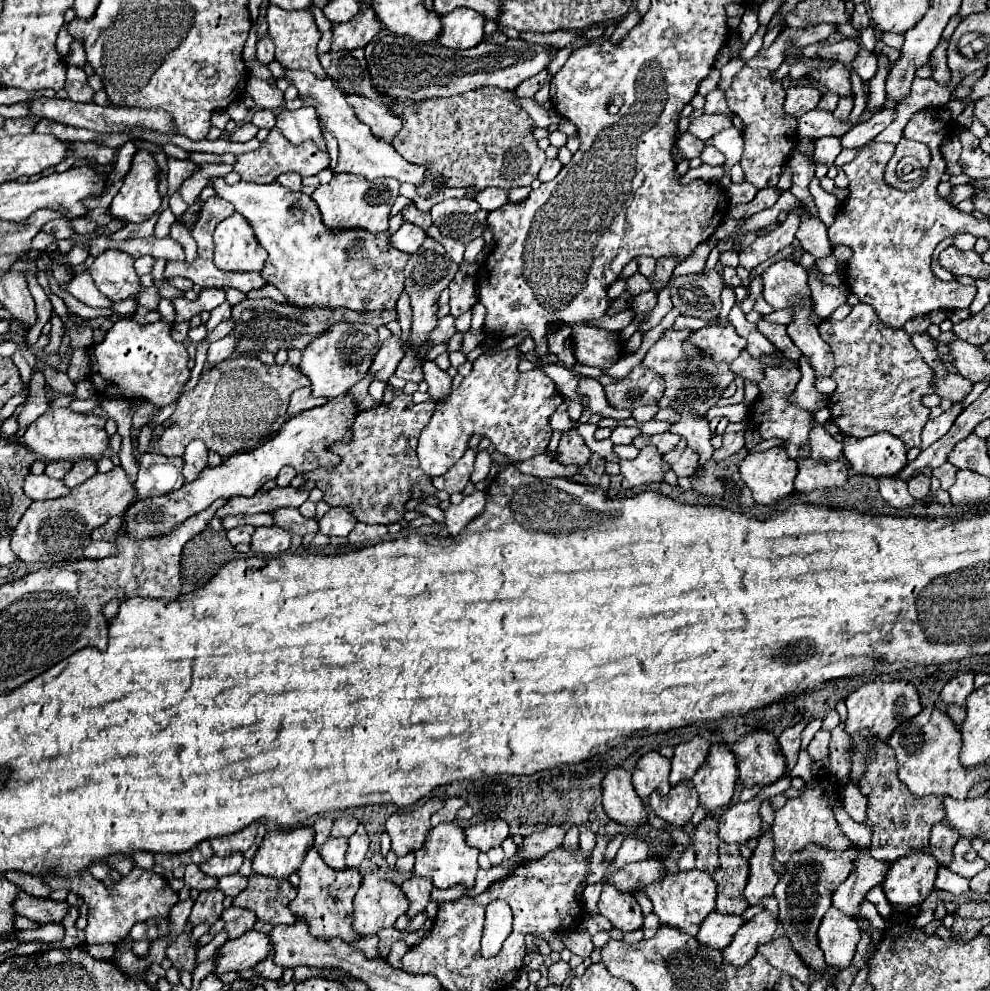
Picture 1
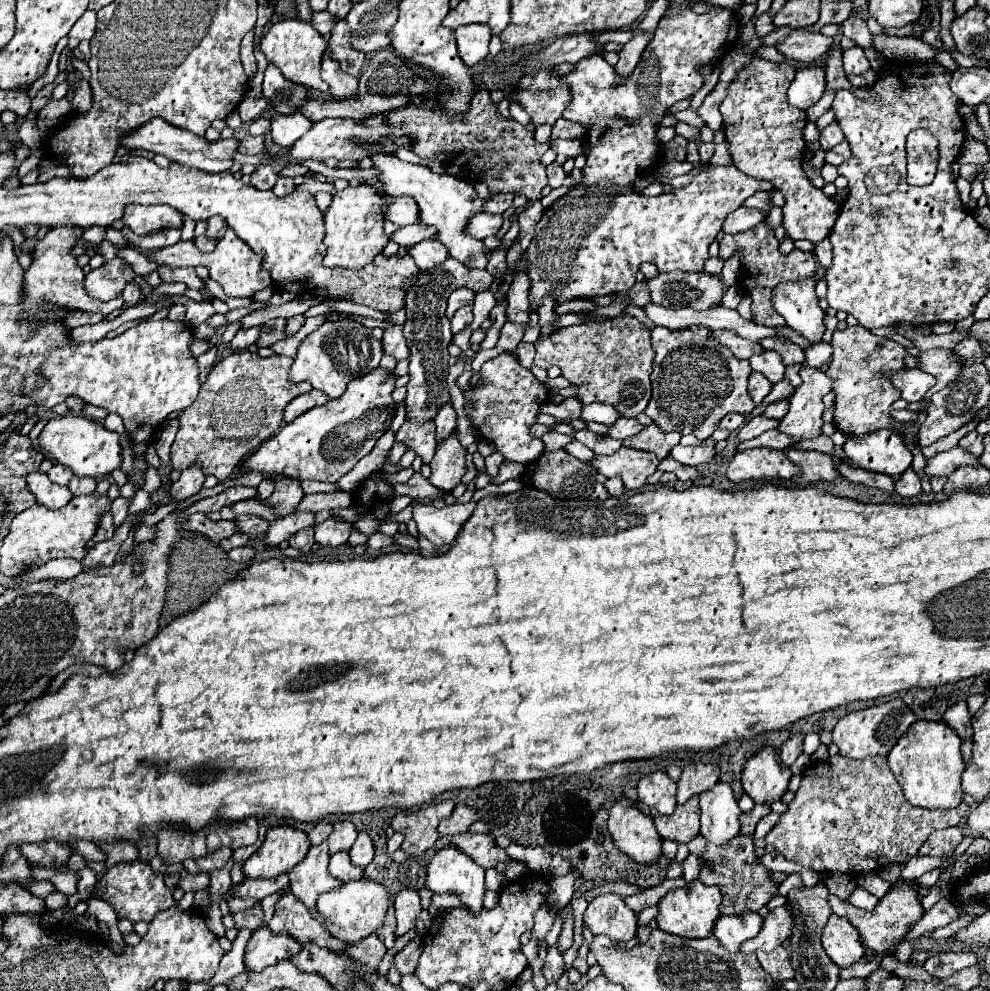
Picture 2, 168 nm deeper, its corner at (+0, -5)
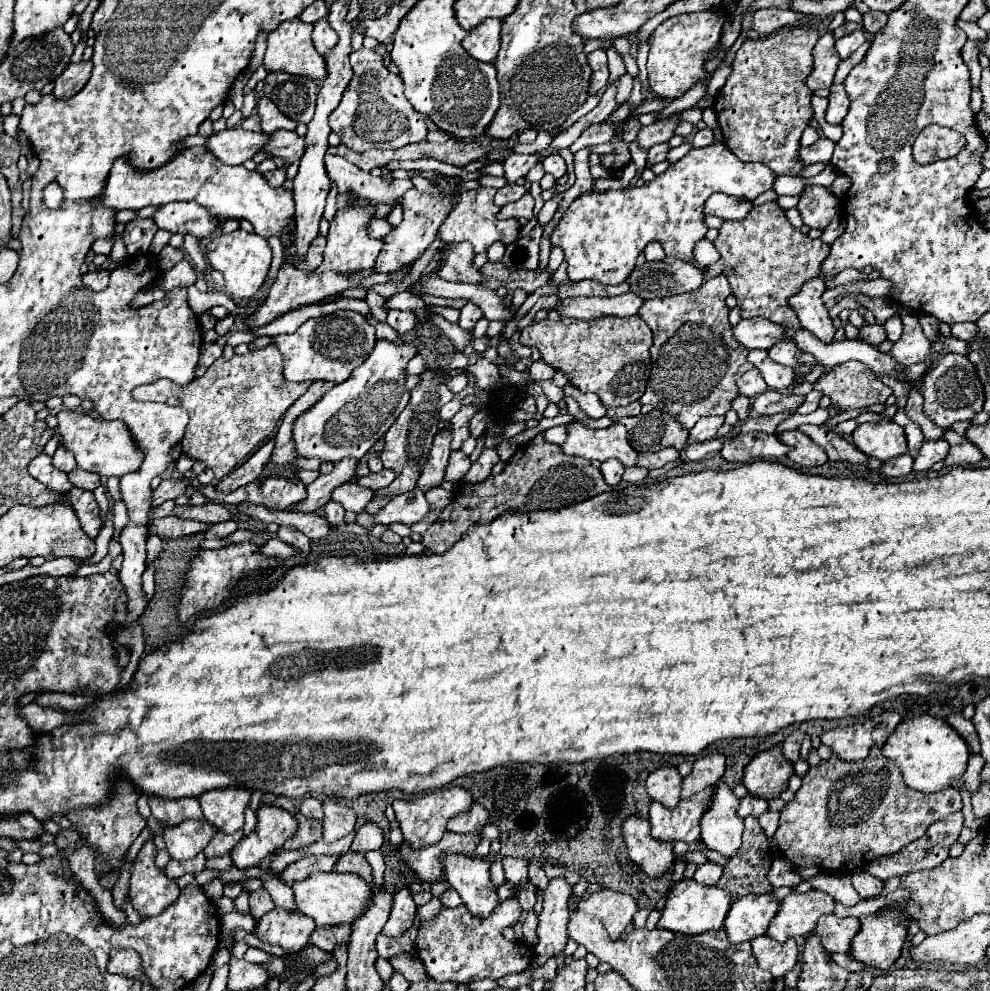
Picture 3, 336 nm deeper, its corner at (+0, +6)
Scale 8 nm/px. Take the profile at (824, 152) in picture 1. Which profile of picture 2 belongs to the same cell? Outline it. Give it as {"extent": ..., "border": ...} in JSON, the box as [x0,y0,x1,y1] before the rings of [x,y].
{"extent":[820,122,844,150],"border":[[[838,122],[828,124],[828,126],[822,130],[822,134],[820,134],[820,146],[822,146],[822,150],[834,148],[834,146],[840,144],[842,140],[844,140],[844,134],[842,134],[842,130],[838,128]]]}

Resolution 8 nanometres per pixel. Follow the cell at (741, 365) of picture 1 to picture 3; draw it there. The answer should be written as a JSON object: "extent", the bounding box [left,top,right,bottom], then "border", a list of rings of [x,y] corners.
{"extent":[738,369,766,399],"border":[[[750,369],[738,379],[738,389],[740,389],[740,395],[754,399],[754,395],[766,391],[766,381],[762,381],[762,375],[758,373],[758,369]]]}

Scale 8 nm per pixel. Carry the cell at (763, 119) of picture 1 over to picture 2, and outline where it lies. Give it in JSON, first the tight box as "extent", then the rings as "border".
{"extent":[720,56,840,244],"border":[[[754,56],[750,64],[736,74],[720,104],[724,120],[722,130],[736,168],[748,176],[770,180],[774,188],[786,196],[786,204],[782,208],[782,226],[786,234],[792,240],[810,240],[818,244],[830,234],[840,214],[840,204],[828,198],[822,190],[814,188],[802,170],[802,158],[806,152],[802,130],[808,120],[804,110],[790,106],[786,100],[786,88],[794,80],[796,70],[796,64],[788,60],[776,64]]]}

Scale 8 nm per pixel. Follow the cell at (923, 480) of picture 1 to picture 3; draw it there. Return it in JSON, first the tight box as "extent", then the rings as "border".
{"extent":[882,453,914,477],"border":[[[904,453],[896,459],[886,461],[882,467],[882,473],[886,477],[906,477],[908,473],[912,473],[912,465],[914,465],[914,459],[908,453]]]}

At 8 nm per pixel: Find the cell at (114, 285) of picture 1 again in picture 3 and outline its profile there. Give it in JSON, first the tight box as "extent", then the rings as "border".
{"extent":[82,269,110,291],"border":[[[102,269],[102,271],[88,271],[82,275],[82,283],[92,289],[92,291],[104,291],[110,283],[110,271]]]}

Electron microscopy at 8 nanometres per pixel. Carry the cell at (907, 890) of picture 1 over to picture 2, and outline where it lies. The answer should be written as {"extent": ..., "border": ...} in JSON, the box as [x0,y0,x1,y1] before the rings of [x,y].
{"extent":[830,882,924,954],"border":[[[898,882],[878,904],[874,910],[864,912],[860,908],[854,908],[848,900],[842,900],[838,896],[830,896],[830,906],[834,910],[834,914],[838,916],[846,916],[860,932],[862,936],[862,944],[872,950],[874,954],[894,954],[896,946],[902,942],[902,938],[910,932],[910,928],[924,916],[924,910],[920,906],[920,898],[918,898],[918,888],[910,882]]]}

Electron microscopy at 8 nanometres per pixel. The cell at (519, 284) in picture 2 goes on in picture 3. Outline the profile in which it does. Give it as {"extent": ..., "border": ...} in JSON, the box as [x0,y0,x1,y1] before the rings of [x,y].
{"extent":[520,315,652,407],"border":[[[606,315],[594,320],[578,320],[563,318],[560,321],[534,321],[520,333],[520,343],[526,347],[536,347],[542,359],[566,373],[568,381],[576,385],[584,393],[596,393],[606,407],[624,407],[632,401],[638,401],[646,389],[646,381],[650,377],[650,347],[652,333],[650,327],[638,317],[614,317]]]}

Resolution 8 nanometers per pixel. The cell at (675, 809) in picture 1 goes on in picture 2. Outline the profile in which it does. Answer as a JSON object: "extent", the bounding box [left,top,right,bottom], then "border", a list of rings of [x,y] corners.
{"extent":[650,796,700,844],"border":[[[692,796],[686,804],[676,806],[672,816],[662,816],[660,812],[650,814],[658,834],[664,840],[674,840],[678,844],[688,844],[692,838],[700,834],[700,812],[698,812],[698,796]]]}

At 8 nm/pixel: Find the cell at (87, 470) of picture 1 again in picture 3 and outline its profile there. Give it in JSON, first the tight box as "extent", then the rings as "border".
{"extent":[68,469,100,491],"border":[[[74,469],[72,473],[68,473],[68,479],[72,481],[74,487],[88,489],[88,491],[94,491],[94,489],[100,485],[100,477],[98,477],[98,475],[86,473],[86,471],[82,471],[82,469]]]}

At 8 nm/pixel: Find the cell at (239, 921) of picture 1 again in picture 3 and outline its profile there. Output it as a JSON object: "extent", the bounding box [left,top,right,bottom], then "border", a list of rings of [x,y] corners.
{"extent":[250,887,274,919],"border":[[[264,887],[250,893],[250,915],[254,919],[260,919],[264,913],[268,913],[272,909],[274,909],[274,903],[272,903],[272,899]]]}

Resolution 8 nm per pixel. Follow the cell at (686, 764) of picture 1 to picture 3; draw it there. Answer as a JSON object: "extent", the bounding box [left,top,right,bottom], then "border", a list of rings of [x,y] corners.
{"extent":[682,753,724,799],"border":[[[710,753],[698,761],[694,761],[694,767],[690,771],[690,775],[684,777],[682,781],[682,799],[692,797],[694,793],[716,785],[720,781],[720,777],[724,775],[724,755],[722,753]]]}

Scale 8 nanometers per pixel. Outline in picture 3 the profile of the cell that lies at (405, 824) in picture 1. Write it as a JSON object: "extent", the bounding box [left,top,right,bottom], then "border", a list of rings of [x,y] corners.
{"extent":[392,787,472,849],"border":[[[444,787],[444,789],[432,791],[428,795],[416,797],[414,801],[402,801],[402,799],[398,799],[398,801],[392,803],[396,819],[400,821],[400,829],[404,833],[404,841],[410,847],[414,847],[414,849],[440,841],[442,835],[444,835],[444,831],[446,831],[448,819],[454,817],[460,811],[468,811],[470,805],[472,805],[472,795],[466,789],[462,789],[462,787]]]}

